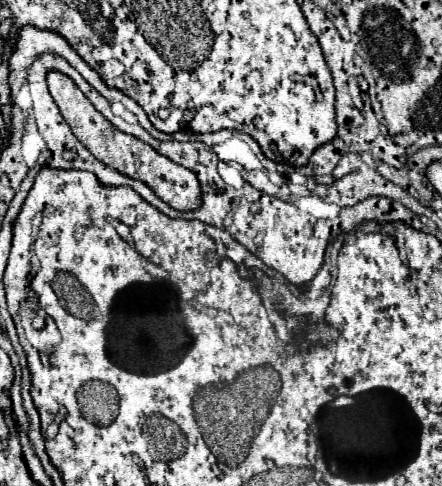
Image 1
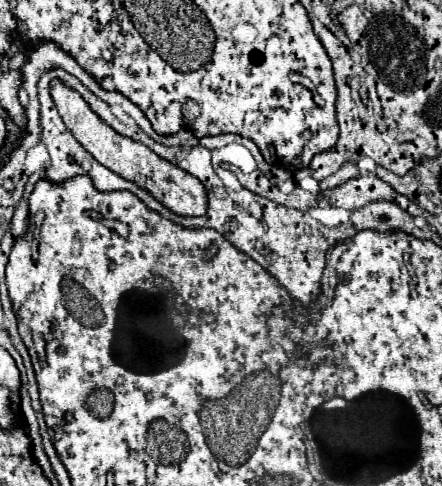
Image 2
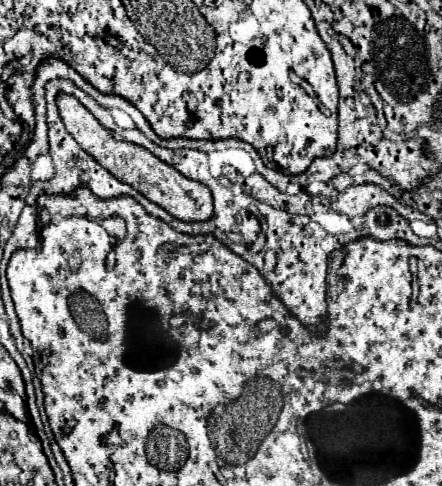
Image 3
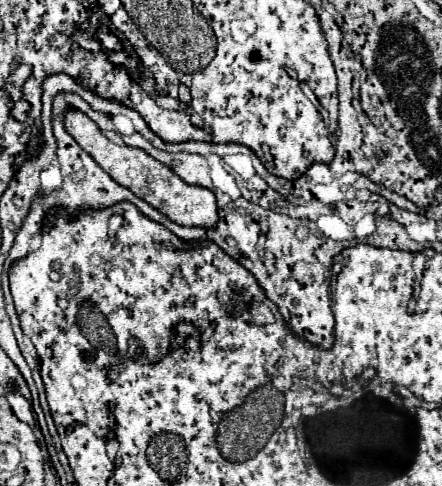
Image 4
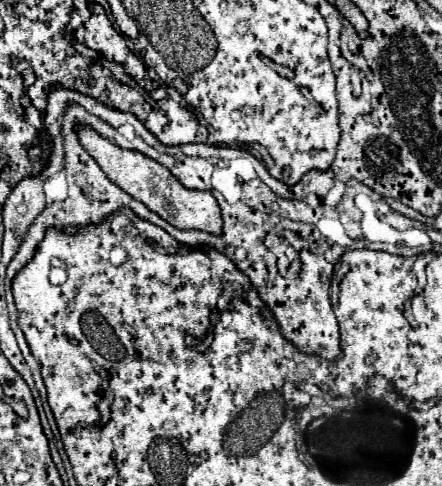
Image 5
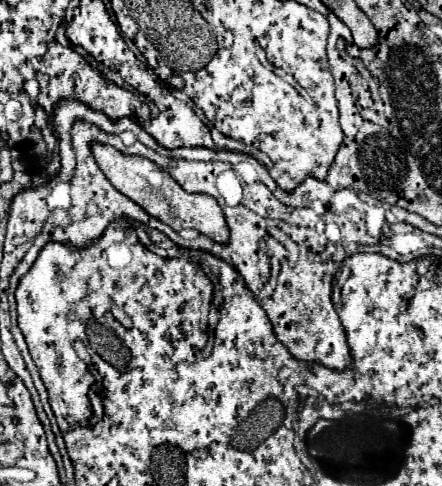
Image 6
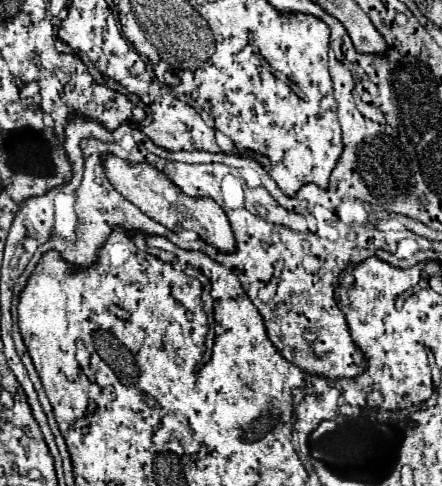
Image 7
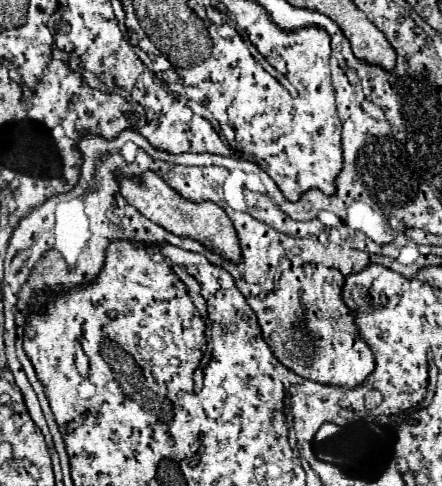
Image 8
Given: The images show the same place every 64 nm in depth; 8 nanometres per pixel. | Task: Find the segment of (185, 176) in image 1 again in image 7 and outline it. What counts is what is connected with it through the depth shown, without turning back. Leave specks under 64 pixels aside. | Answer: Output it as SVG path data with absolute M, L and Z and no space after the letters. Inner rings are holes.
M108 154L102 162L104 174L110 180L110 184L124 196L128 198L134 206L138 206L144 214L148 214L152 220L164 224L172 232L180 232L182 228L194 230L200 234L202 240L208 244L216 246L222 252L234 252L234 234L230 228L230 222L224 214L224 210L212 200L212 198L192 198L186 196L174 182L170 182L158 168L152 164L140 162L132 164L128 160L122 160L118 156Z

